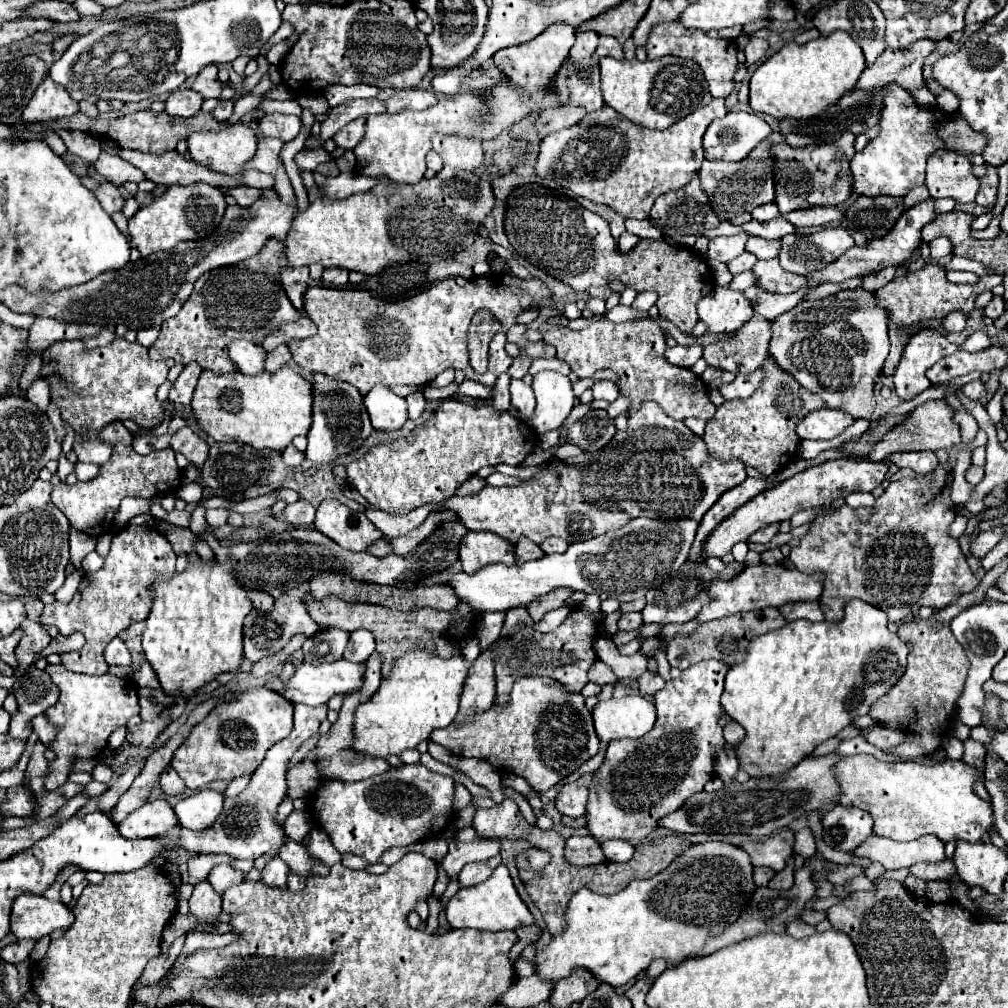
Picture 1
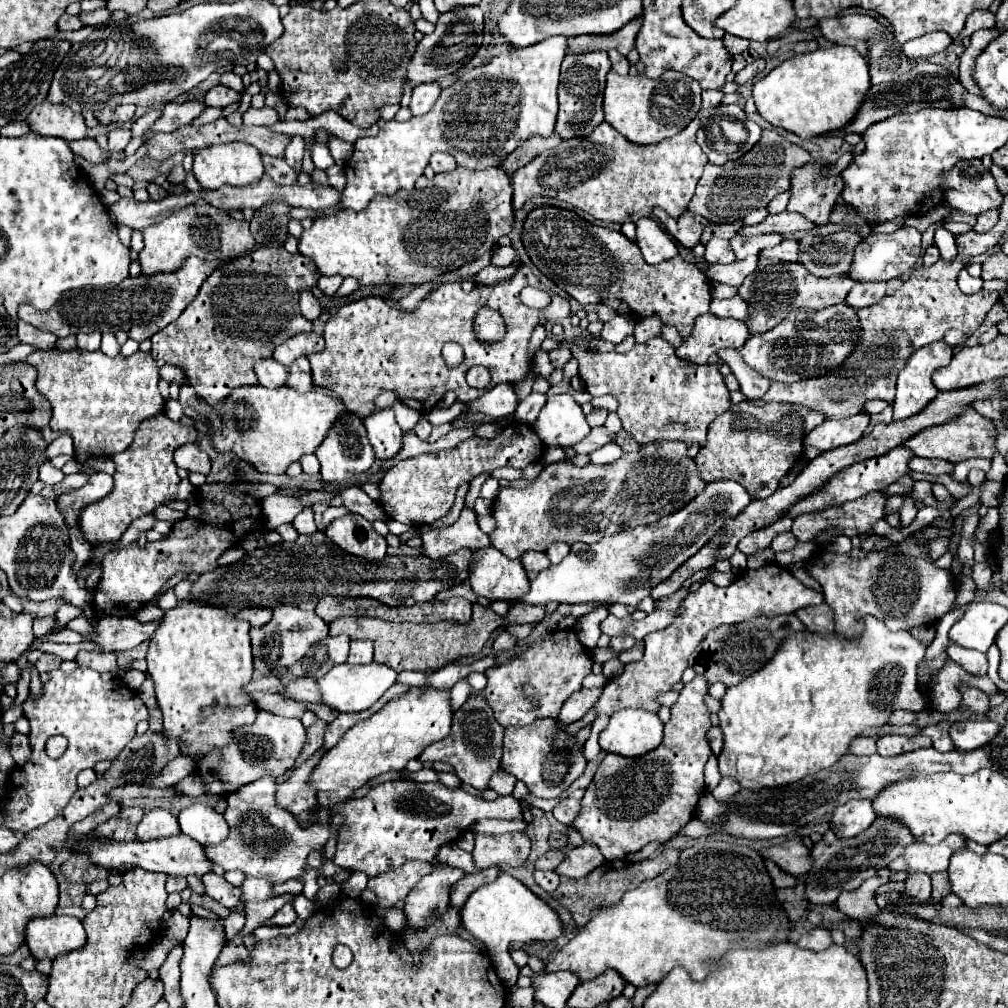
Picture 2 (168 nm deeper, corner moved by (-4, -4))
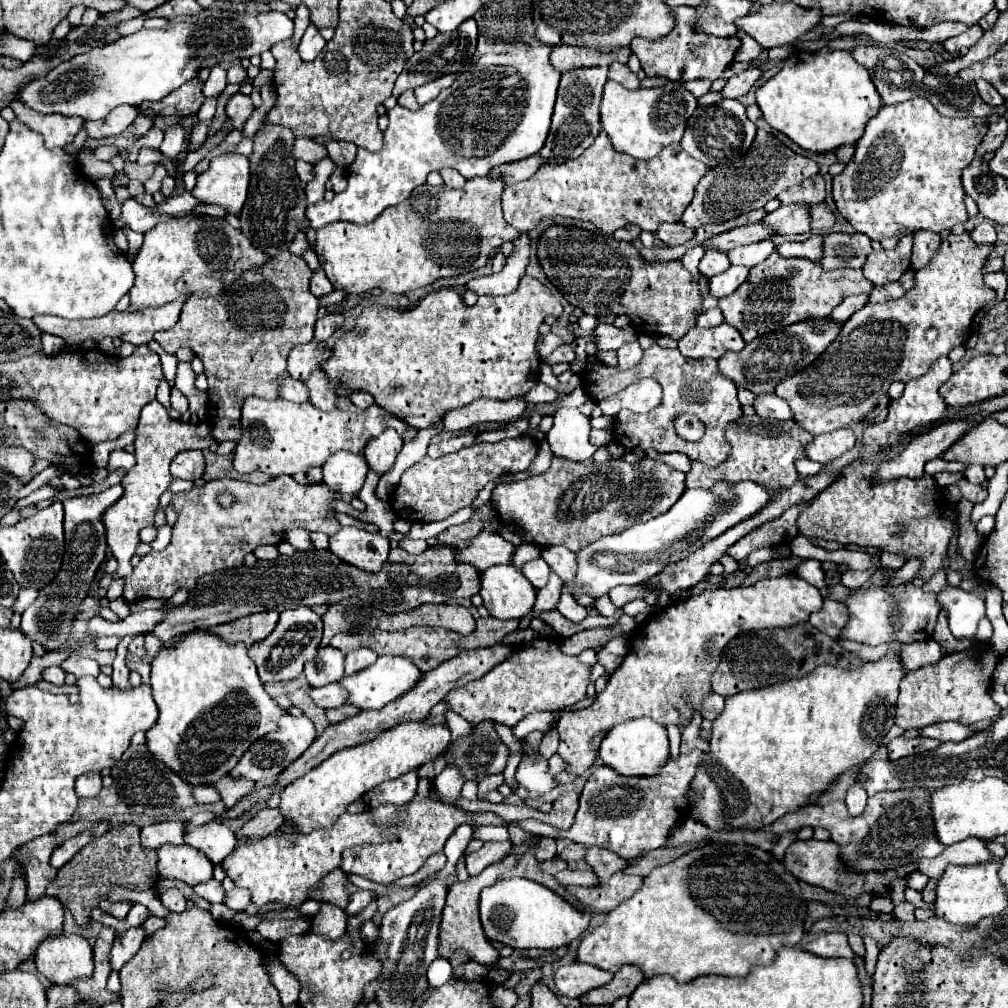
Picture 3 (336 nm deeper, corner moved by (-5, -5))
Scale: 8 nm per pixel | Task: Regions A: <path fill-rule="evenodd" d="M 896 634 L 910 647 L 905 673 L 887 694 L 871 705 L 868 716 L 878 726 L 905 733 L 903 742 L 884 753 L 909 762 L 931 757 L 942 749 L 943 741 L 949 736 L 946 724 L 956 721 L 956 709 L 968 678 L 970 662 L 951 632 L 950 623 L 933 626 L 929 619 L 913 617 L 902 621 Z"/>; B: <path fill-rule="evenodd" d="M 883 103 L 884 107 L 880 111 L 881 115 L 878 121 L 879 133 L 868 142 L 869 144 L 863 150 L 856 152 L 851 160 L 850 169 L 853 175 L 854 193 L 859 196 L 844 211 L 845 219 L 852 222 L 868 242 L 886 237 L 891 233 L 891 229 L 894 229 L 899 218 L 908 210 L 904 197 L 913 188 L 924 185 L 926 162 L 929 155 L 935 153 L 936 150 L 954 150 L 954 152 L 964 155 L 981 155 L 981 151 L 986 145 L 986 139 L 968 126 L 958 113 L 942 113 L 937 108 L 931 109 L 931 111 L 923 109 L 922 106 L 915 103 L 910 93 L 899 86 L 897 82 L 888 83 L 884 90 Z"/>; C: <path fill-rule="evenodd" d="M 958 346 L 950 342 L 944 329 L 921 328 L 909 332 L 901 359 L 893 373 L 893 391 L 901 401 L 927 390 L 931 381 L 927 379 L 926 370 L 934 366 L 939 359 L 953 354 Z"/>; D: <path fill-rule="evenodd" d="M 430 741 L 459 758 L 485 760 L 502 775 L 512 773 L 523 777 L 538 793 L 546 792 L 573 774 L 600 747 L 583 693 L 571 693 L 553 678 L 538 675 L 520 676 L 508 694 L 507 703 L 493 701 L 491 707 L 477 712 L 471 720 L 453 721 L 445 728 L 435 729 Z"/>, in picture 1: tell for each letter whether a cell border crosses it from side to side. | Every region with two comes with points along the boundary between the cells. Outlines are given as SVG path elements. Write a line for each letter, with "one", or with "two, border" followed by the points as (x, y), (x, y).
A: one
B: two, border (859, 195), (884, 194), (901, 195), (903, 197)
C: one
D: one

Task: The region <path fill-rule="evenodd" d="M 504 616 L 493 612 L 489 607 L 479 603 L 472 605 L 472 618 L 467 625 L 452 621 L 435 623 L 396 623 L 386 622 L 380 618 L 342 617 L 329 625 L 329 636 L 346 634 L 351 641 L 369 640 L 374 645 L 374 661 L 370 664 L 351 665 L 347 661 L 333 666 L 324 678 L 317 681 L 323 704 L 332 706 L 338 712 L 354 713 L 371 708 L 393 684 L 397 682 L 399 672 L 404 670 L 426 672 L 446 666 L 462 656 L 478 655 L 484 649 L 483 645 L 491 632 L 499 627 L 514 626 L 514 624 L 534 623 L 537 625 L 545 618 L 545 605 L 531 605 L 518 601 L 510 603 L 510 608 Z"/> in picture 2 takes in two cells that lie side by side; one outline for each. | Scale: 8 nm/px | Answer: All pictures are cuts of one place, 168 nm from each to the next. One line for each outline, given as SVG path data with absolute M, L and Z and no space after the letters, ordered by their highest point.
M518 601L510 603L510 608L504 616L493 612L489 607L479 603L472 605L472 618L467 625L452 621L435 623L396 623L386 622L380 618L342 617L329 625L329 636L346 634L351 641L369 640L374 645L374 661L391 666L397 673L404 670L426 672L446 666L462 656L478 655L484 649L483 645L491 632L499 627L514 626L514 624L534 623L537 625L545 618L545 605L531 605Z
M347 661L333 666L324 678L317 681L323 704L332 706L338 712L354 713L371 708L393 684L397 682L398 673L387 664L371 661L370 664L351 665Z

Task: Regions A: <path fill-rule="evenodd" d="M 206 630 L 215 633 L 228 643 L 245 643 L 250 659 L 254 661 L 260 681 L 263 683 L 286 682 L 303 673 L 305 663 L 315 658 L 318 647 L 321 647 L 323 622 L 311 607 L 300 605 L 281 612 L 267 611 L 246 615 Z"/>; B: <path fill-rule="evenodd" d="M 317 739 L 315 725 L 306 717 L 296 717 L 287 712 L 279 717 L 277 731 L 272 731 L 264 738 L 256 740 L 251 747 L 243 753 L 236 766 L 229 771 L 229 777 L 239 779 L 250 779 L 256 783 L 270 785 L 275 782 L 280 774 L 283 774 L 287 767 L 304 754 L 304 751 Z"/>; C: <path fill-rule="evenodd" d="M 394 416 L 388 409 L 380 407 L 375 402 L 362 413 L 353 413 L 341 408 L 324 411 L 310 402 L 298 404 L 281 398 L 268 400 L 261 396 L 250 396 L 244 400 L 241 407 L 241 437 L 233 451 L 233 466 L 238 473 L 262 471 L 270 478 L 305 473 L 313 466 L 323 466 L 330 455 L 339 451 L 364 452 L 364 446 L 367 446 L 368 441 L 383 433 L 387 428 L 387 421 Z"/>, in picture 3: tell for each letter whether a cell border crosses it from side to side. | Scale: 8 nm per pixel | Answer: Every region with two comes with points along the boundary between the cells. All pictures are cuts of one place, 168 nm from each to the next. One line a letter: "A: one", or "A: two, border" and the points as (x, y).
A: two, border (279, 612), (278, 620), (267, 636), (253, 642), (248, 647)
B: one
C: one

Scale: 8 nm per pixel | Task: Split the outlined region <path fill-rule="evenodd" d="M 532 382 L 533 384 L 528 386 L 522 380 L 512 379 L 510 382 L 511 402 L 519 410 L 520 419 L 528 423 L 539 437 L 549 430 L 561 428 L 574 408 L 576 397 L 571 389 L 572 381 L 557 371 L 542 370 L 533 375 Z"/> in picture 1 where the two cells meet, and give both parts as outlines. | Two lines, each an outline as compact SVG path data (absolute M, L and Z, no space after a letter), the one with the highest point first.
M542 370L533 375L532 382L536 407L528 425L539 437L561 428L574 408L576 397L571 389L572 381L557 371Z
M512 379L510 385L511 402L519 410L521 420L530 422L536 407L536 398L532 385L528 386L519 379Z

